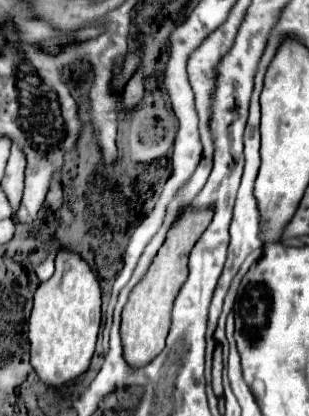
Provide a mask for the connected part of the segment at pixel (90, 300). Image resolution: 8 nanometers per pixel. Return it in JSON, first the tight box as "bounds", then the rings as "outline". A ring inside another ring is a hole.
{"bounds":[29,249,101,385],"outline":[[[61,249],[55,257],[55,275],[39,283],[35,291],[33,311],[29,317],[31,365],[41,381],[59,385],[85,373],[99,333],[101,321],[101,289],[97,275],[89,263],[69,249]]]}

